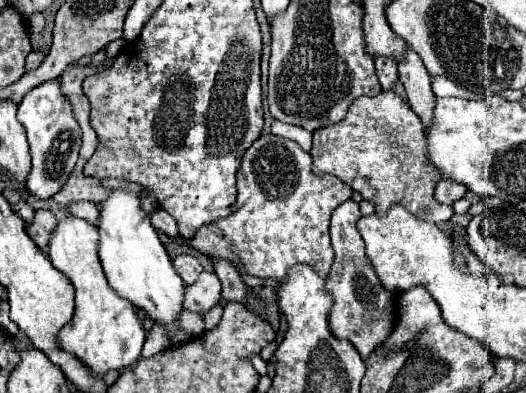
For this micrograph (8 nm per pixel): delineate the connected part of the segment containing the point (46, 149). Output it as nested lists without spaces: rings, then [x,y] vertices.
[[[58,79],[44,83],[42,87],[34,87],[28,95],[24,95],[22,103],[18,105],[18,121],[28,133],[32,155],[32,169],[26,177],[26,189],[38,199],[52,199],[66,185],[80,149],[80,127],[72,115],[68,99],[64,99],[58,87]]]

